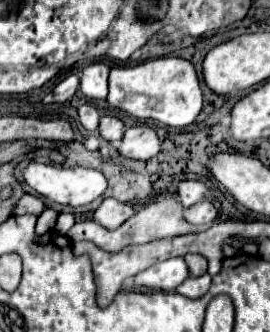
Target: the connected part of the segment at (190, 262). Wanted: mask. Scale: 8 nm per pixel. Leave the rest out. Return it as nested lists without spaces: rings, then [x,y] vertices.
[[[187,254],[185,262],[189,266],[191,276],[201,276],[201,274],[207,272],[207,260],[203,256],[199,256],[199,254]]]

